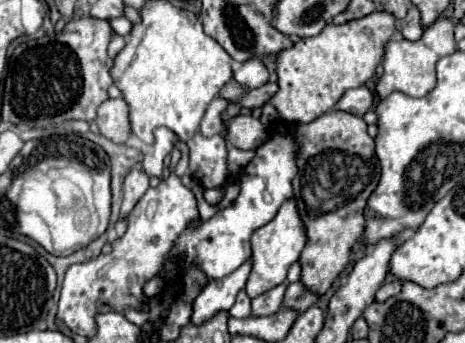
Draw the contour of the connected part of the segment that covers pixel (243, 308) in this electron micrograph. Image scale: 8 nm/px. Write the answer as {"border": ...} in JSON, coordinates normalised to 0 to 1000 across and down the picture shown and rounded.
{"border":[[[516,848],[508,866],[503,895],[490,907],[495,924],[538,924],[542,901],[538,901],[538,866],[529,860],[529,848]]]}

